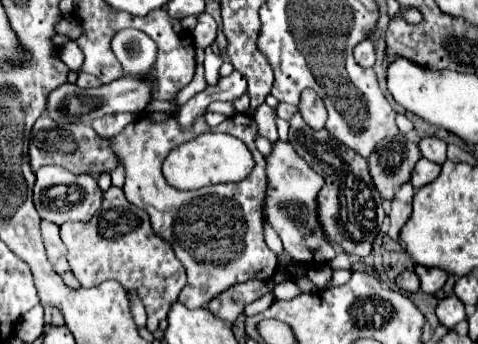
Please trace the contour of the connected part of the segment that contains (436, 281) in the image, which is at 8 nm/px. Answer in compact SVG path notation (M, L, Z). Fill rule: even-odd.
M417 264L417 276L421 280L421 290L427 294L435 294L447 280L447 274L441 268L429 268L421 264Z

